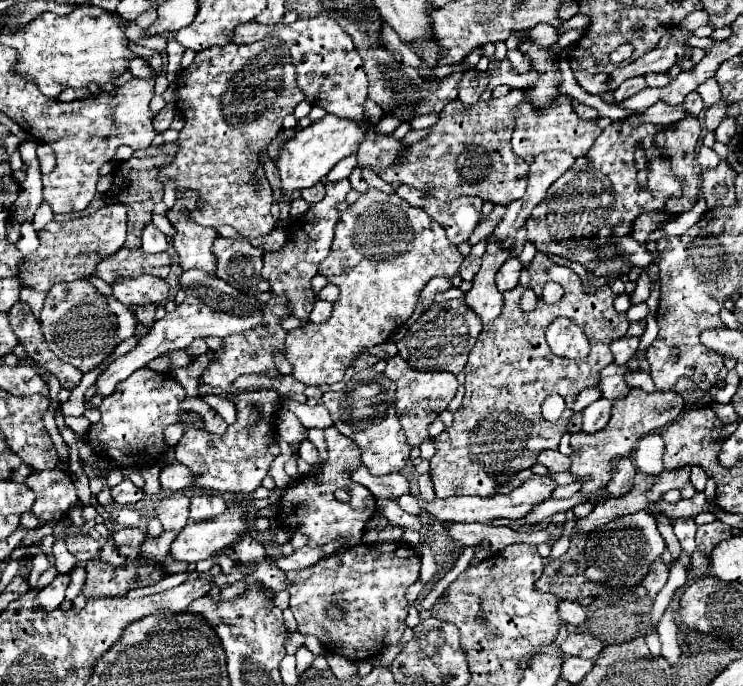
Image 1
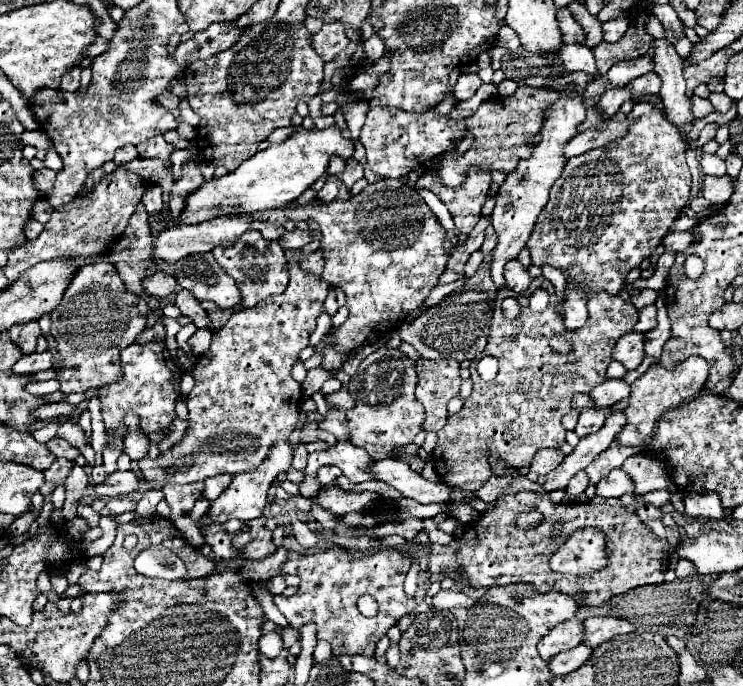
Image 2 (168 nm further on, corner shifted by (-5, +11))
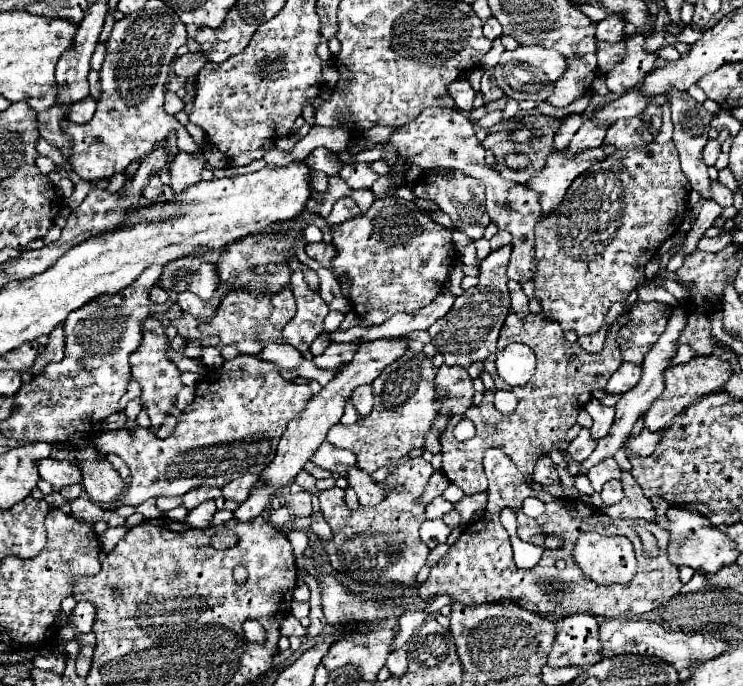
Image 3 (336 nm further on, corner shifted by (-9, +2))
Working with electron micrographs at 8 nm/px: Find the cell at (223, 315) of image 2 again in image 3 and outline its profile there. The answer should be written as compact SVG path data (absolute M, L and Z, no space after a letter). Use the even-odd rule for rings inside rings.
M291 287L279 295L263 295L263 297L249 295L247 291L233 291L223 297L217 315L211 321L205 323L183 313L179 319L171 321L171 325L175 325L177 333L187 341L197 339L201 347L223 349L225 345L235 345L239 349L243 347L241 351L247 351L247 355L257 355L261 351L261 341L263 347L269 343L285 343L285 339L281 337L281 329L289 323L289 319L293 319L293 313L295 313L295 299Z

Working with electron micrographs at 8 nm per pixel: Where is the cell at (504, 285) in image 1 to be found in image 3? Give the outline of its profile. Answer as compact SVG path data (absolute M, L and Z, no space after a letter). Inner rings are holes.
M509 281L509 293L511 293L511 309L517 313L517 317L527 317L529 307L527 307L527 297L517 281Z

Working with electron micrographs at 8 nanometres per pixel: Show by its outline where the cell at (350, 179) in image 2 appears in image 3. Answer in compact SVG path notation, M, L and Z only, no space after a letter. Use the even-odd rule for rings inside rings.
M355 163L355 165L343 165L341 169L341 179L351 187L351 189L369 189L379 175L371 169L369 163Z

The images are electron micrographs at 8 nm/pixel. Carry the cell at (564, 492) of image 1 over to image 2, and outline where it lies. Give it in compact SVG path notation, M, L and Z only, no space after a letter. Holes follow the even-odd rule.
M611 444L605 452L601 452L587 468L587 476L589 476L589 484L597 484L601 478L605 478L611 470L621 468L621 464L635 452L639 452L643 448L627 448L627 446L619 446L619 444Z

